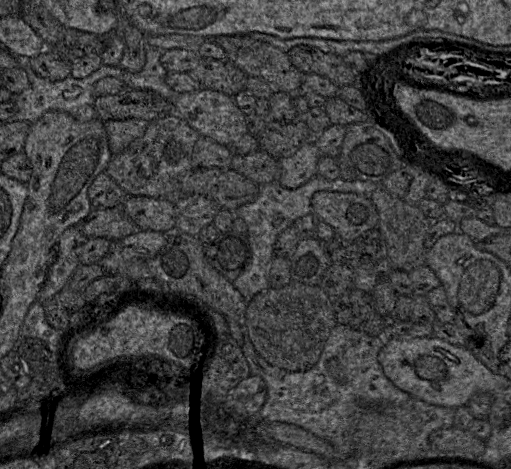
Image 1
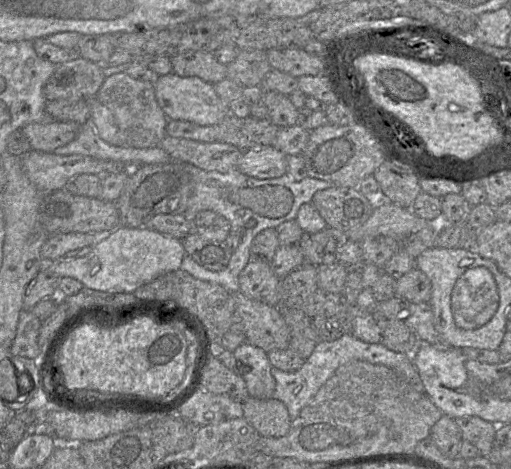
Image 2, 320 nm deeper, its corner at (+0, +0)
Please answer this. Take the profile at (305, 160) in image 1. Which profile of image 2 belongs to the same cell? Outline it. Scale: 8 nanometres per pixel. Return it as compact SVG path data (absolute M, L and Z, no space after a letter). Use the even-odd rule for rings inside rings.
M274 145L251 147L243 151L237 168L257 179L281 177L287 173L287 155Z

